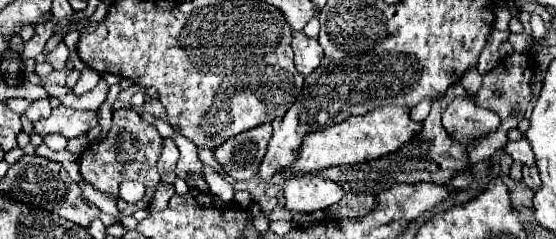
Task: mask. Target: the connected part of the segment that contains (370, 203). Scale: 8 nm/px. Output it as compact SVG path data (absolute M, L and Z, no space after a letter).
M346 194L336 206L330 206L326 210L328 220L358 220L364 218L366 214L370 214L370 210L374 210L376 206L376 198L370 194Z

